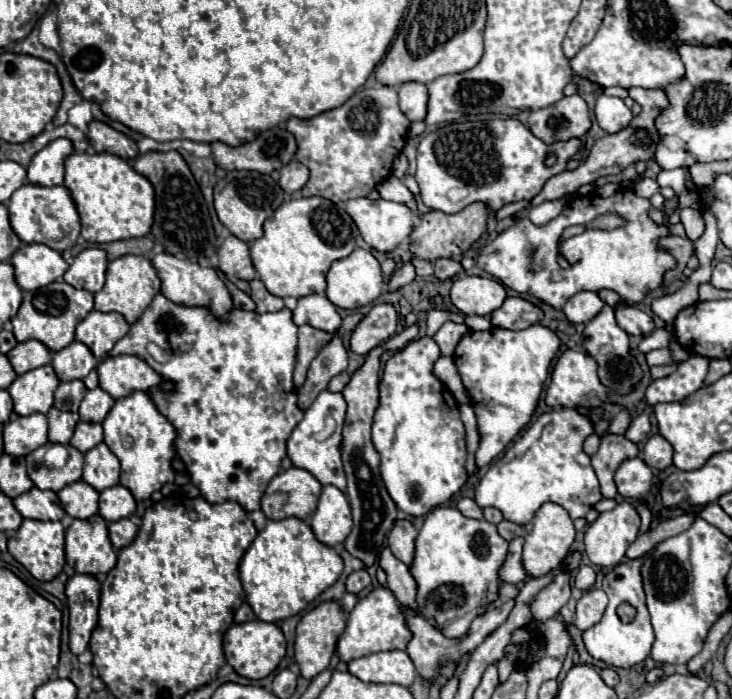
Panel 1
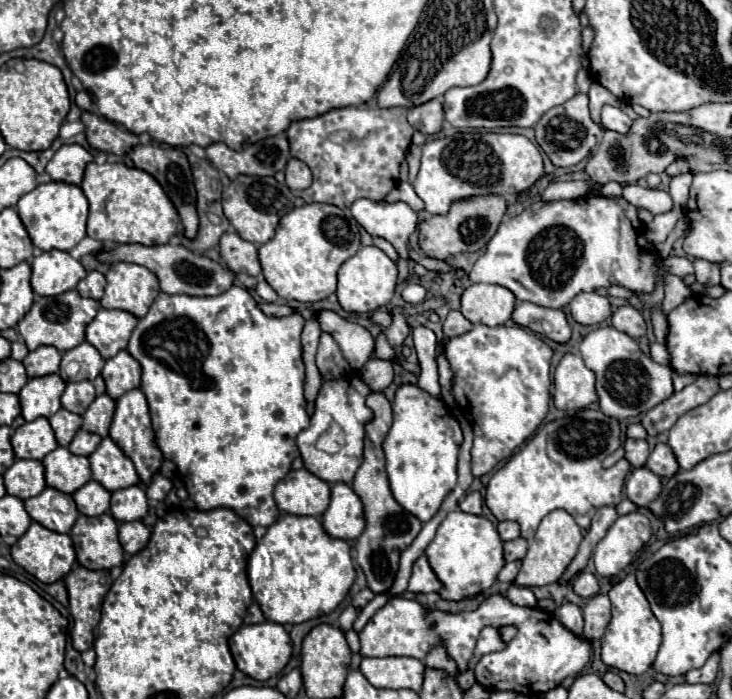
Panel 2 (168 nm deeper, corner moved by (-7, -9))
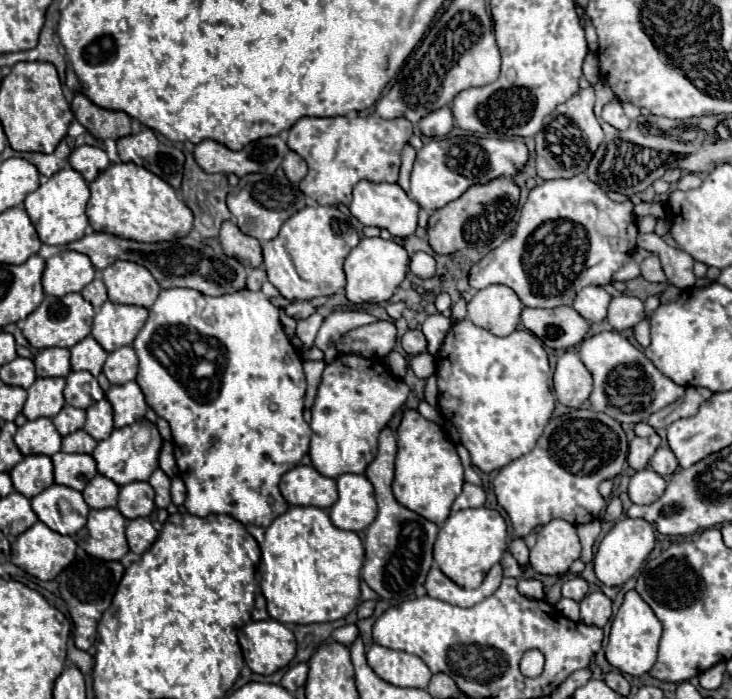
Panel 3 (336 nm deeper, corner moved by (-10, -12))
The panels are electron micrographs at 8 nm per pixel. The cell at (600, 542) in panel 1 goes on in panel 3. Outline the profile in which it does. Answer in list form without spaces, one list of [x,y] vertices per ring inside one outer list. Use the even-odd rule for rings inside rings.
[[[624,518],[614,524],[614,528],[602,538],[596,556],[594,556],[594,568],[596,576],[604,586],[622,586],[626,584],[642,566],[646,556],[656,546],[654,538],[654,526],[642,518]]]

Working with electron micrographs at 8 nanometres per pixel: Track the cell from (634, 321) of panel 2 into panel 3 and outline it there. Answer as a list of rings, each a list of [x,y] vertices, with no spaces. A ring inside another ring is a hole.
[[[620,294],[610,300],[608,306],[608,322],[614,330],[626,330],[634,328],[644,318],[644,304],[640,298],[630,294]]]

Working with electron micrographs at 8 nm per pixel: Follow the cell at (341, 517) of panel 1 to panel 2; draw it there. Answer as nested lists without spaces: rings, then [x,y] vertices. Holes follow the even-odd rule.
[[[345,483],[331,487],[331,503],[323,515],[323,529],[333,539],[355,541],[363,533],[363,503]]]

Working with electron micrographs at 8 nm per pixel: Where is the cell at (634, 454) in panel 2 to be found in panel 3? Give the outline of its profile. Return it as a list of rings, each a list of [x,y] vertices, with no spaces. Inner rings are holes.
[[[652,434],[648,438],[634,438],[630,442],[630,452],[628,452],[628,464],[634,470],[644,470],[648,466],[648,460],[652,458],[652,454],[656,452],[656,448],[660,446],[660,436]]]

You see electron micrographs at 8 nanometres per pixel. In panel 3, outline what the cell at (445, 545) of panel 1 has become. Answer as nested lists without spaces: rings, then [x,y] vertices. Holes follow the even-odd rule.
[[[480,506],[458,510],[448,516],[448,520],[440,526],[438,540],[434,544],[434,560],[440,566],[440,570],[446,576],[450,576],[450,580],[454,580],[456,584],[462,584],[462,588],[478,588],[486,572],[500,562],[506,548],[508,548],[506,520],[498,510]]]

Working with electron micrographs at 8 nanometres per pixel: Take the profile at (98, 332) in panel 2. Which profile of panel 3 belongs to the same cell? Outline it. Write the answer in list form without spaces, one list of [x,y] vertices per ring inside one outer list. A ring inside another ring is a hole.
[[[108,300],[94,316],[92,336],[106,352],[112,352],[114,348],[130,346],[140,328],[146,324],[146,318],[148,310],[142,306],[114,304]]]

